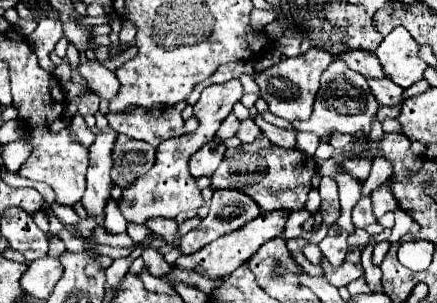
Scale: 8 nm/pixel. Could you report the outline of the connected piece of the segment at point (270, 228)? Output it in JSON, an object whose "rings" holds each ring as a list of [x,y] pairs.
{"rings":[[[275,210],[275,212],[269,212],[269,214],[257,216],[255,220],[247,222],[243,228],[239,228],[239,230],[231,232],[231,234],[225,234],[223,238],[217,238],[215,242],[211,242],[211,246],[205,246],[203,250],[199,250],[195,254],[177,258],[173,266],[181,268],[181,270],[195,270],[199,274],[207,274],[211,280],[225,278],[231,272],[235,272],[241,264],[245,264],[247,258],[251,258],[251,254],[255,254],[265,242],[269,242],[271,238],[277,238],[277,236],[283,234],[287,214],[289,212],[285,212],[285,210]]]}

